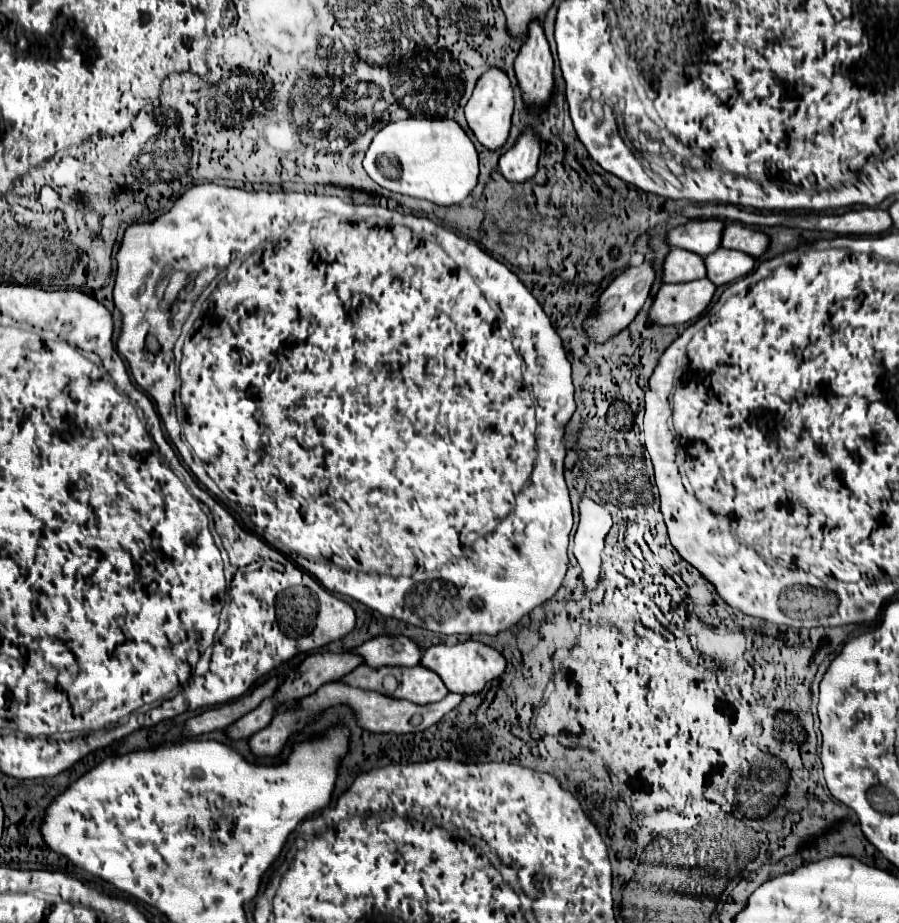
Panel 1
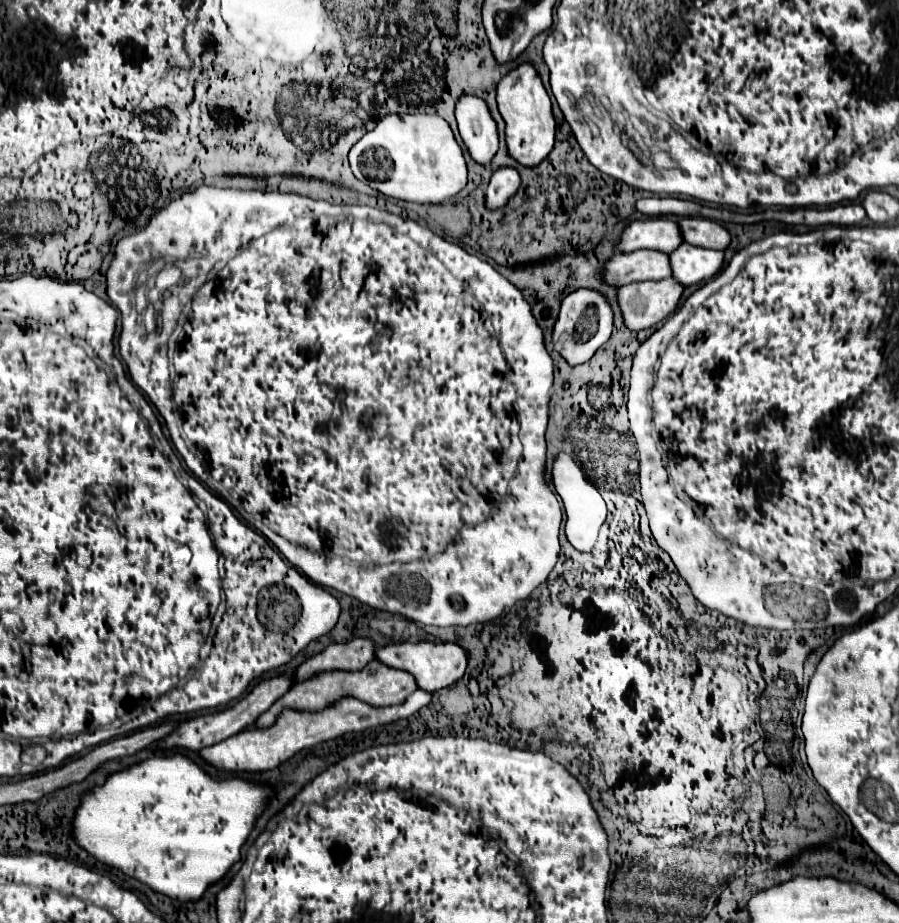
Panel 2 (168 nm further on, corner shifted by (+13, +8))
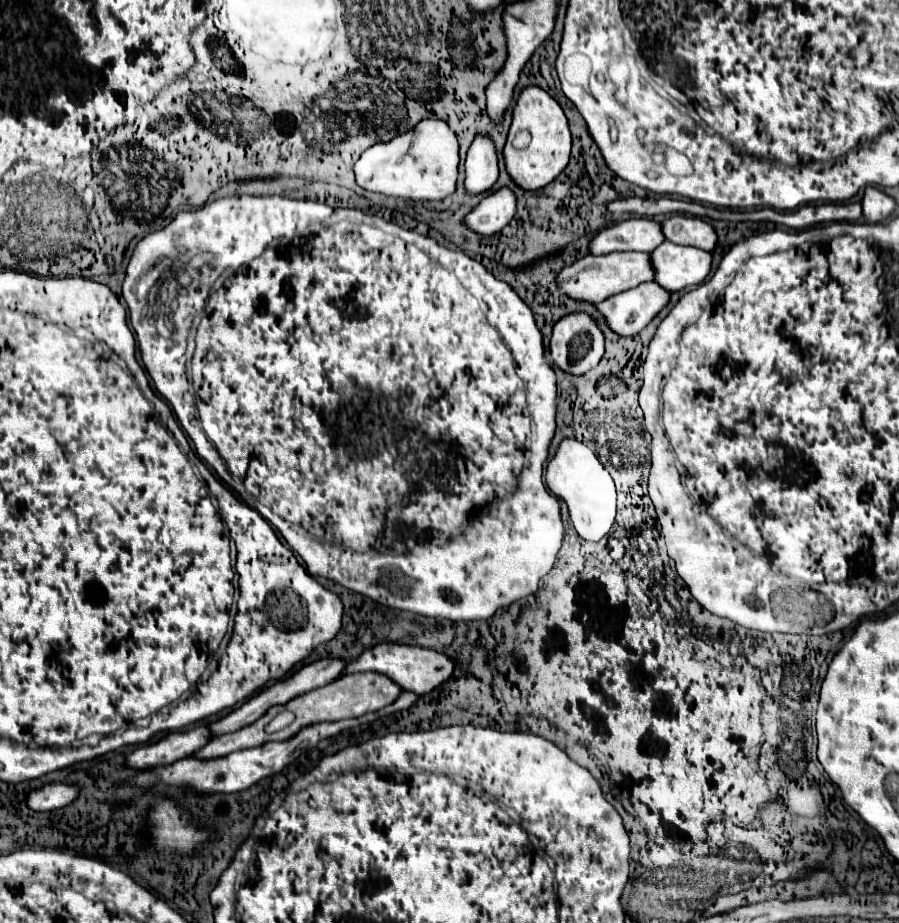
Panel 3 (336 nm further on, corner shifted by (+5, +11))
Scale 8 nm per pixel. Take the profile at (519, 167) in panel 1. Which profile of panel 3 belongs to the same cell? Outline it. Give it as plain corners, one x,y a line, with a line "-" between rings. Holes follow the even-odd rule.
507,187
497,193
487,195
473,211
463,217
463,223
469,231
477,235
495,235
499,233
515,215
515,195

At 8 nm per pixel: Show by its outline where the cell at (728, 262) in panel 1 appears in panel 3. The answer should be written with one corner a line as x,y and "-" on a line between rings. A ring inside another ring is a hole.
667,241
653,249
649,257
653,259
653,281
669,293
699,285
711,273
711,253
695,247
683,247

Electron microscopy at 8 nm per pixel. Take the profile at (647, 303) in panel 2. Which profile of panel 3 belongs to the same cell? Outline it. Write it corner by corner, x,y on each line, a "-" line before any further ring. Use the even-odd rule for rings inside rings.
647,281
635,289
613,295
595,307
603,315
607,327
613,333
623,337
633,337
667,303
669,303
669,293
661,289
655,281

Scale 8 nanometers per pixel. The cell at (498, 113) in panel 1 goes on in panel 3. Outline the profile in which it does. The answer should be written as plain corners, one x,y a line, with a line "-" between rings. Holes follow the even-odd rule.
477,137
467,151
465,159
465,191
467,195
479,195
493,187
497,181
497,155
489,137

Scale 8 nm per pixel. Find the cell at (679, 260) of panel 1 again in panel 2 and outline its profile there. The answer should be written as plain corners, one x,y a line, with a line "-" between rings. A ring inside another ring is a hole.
635,250
629,254
615,254
605,264
603,274
605,280
613,286
671,278
669,254
661,254
657,250

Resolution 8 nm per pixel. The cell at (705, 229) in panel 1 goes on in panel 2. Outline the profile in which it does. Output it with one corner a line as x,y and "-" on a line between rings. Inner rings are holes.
641,218
633,220
619,244
619,252
633,252
641,248
649,250
661,250
661,252
673,252
677,246
681,246
681,230
677,230
677,222
667,220
667,218

